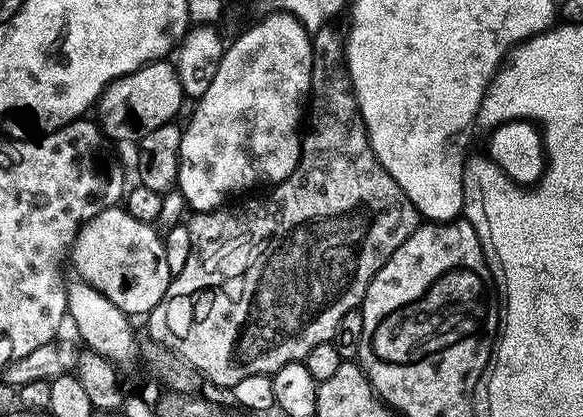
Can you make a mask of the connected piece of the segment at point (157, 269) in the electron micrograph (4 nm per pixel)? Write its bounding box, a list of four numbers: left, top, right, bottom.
[71,206,171,318]

